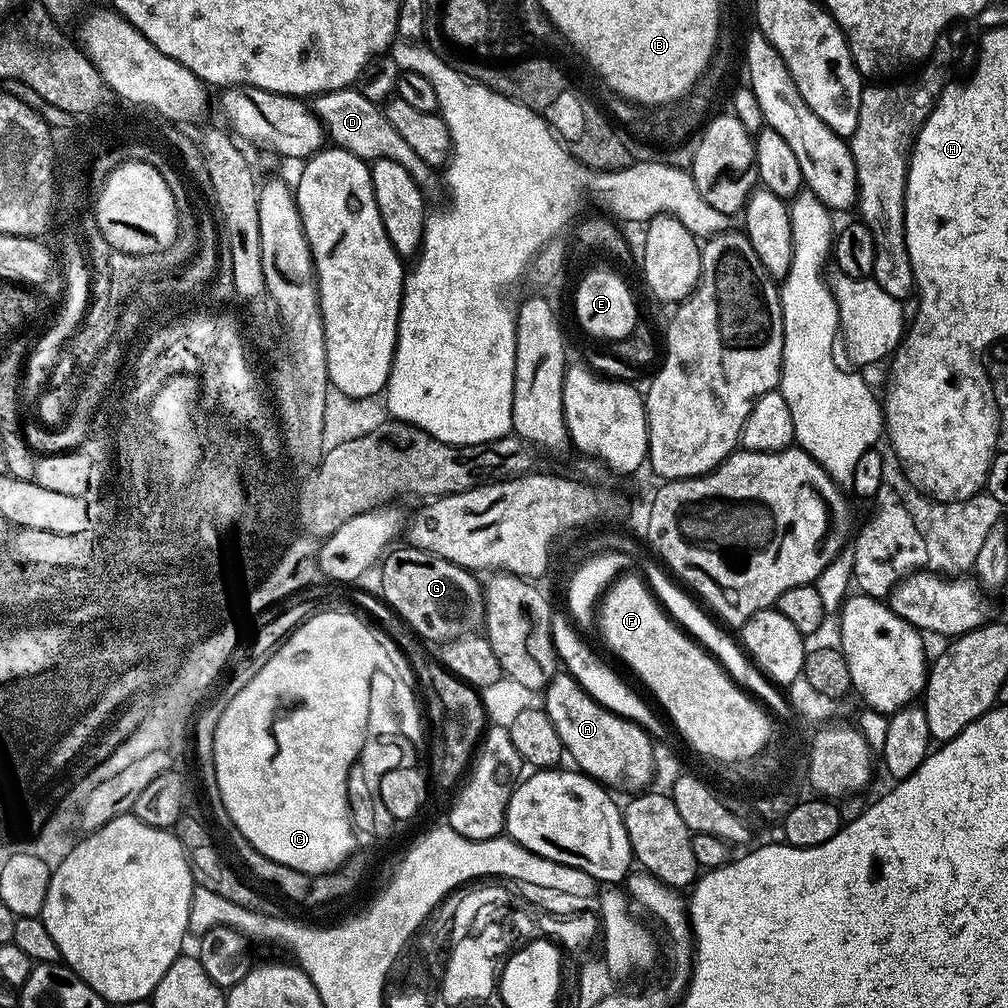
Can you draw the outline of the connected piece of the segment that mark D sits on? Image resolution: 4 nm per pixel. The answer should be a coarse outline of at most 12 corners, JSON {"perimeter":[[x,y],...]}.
{"perimeter":[[356,86],[310,107],[327,139],[365,162],[398,162],[420,189],[433,169]]}

